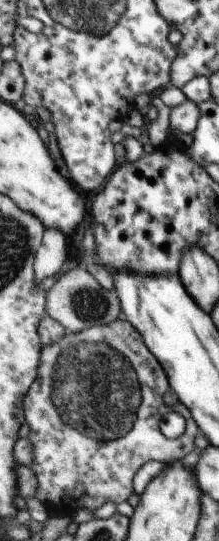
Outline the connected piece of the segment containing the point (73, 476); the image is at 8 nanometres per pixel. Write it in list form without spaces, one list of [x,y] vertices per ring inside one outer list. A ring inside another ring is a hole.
[[[123,317],[106,325],[67,333],[56,344],[47,345],[43,355],[41,377],[37,377],[37,385],[29,389],[29,397],[25,397],[25,421],[33,445],[31,470],[39,484],[34,497],[39,497],[51,514],[65,513],[73,517],[79,508],[95,510],[108,501],[115,504],[127,502],[134,493],[133,479],[147,461],[180,461],[195,449],[195,437],[201,435],[199,427],[185,405],[179,401],[175,406],[163,403],[163,394],[170,390],[167,375],[145,347],[137,329],[133,329]],[[173,410],[185,419],[185,432],[177,439],[167,439],[159,424]]]

